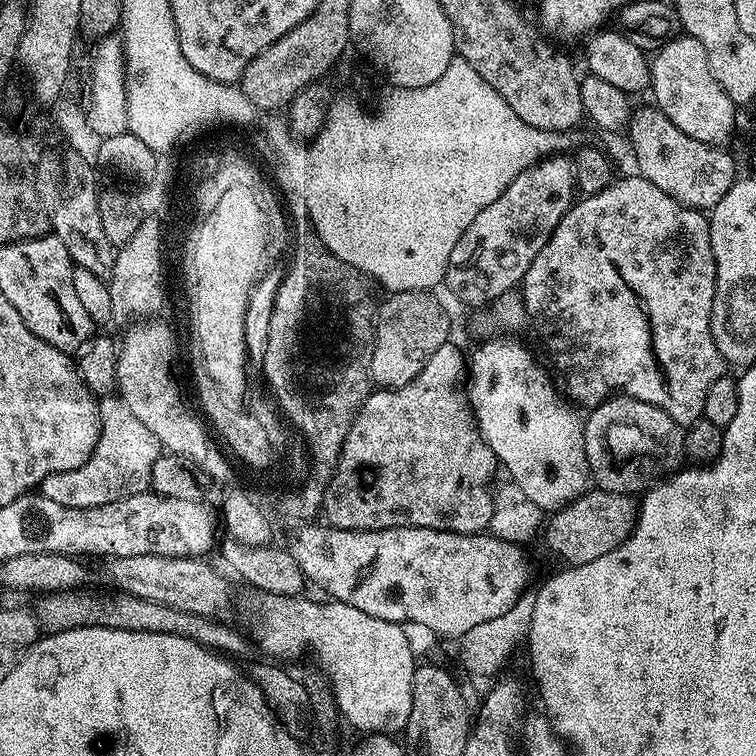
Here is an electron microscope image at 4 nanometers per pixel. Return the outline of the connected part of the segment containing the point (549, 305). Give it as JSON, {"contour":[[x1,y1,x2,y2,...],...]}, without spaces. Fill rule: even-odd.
{"contour":[[639,174,624,176,621,180,613,179,602,191,585,195,580,199,577,199,568,213,560,219,556,229,550,234,546,246,538,250,538,258,534,258,534,262,530,262,530,270,526,270,522,281,522,299,527,319,530,324,532,320,541,342,548,347,557,370,564,375,564,380,568,383,567,395,573,401,581,400,582,403,588,404,587,406,595,406,601,400,608,399,610,390,623,390,627,395,636,396,642,402,650,402,658,406,663,412,670,414,670,418,674,418,676,424,690,425,704,415,706,390,710,382,714,378,725,375,726,372,724,355,718,350,710,330,716,267,710,246,708,216,703,211,679,204,670,194,658,190,654,182]]}

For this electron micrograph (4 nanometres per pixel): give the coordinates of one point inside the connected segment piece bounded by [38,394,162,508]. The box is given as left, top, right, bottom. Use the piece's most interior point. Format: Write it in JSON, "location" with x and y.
{"location":[121,463]}

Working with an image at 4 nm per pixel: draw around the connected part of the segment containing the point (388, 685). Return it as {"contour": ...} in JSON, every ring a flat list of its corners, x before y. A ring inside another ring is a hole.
{"contour":[[307,595,298,596,273,596,264,598,260,605,256,608,256,618,252,624,251,639,254,641,255,647,265,652,265,657,271,658,276,662,288,662,284,660,292,660,295,656,300,656,304,651,312,652,315,663,321,672,328,677,328,681,332,684,332,691,336,693,336,706,340,710,341,717,345,721,348,720,354,727,360,731,360,734,400,734,408,727,408,719,410,718,410,706,412,705,412,683,414,682,414,670,418,663,417,657,412,657,412,644,408,641,408,636,404,633,406,630,404,624,395,624,389,620,382,618,374,618,370,614,362,614,362,610,357,610,354,606,350,606,341,600,329,599,328,604,323,604,320,600,307,600]]}

